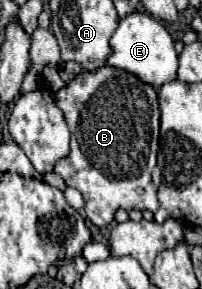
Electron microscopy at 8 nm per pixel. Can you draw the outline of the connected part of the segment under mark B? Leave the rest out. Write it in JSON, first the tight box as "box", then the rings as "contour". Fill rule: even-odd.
{"box":[54,66,160,228],"contour":[[[104,66],[98,72],[80,72],[74,80],[68,82],[66,88],[54,94],[54,100],[66,114],[72,140],[70,154],[62,158],[54,172],[60,174],[66,186],[72,186],[82,192],[86,206],[84,212],[98,228],[104,228],[114,222],[114,212],[118,208],[130,210],[150,210],[156,212],[160,202],[156,198],[156,186],[152,184],[152,170],[156,166],[158,154],[158,130],[160,130],[160,110],[158,110],[158,94],[152,86],[140,82],[134,74],[118,70],[114,66]]]}

